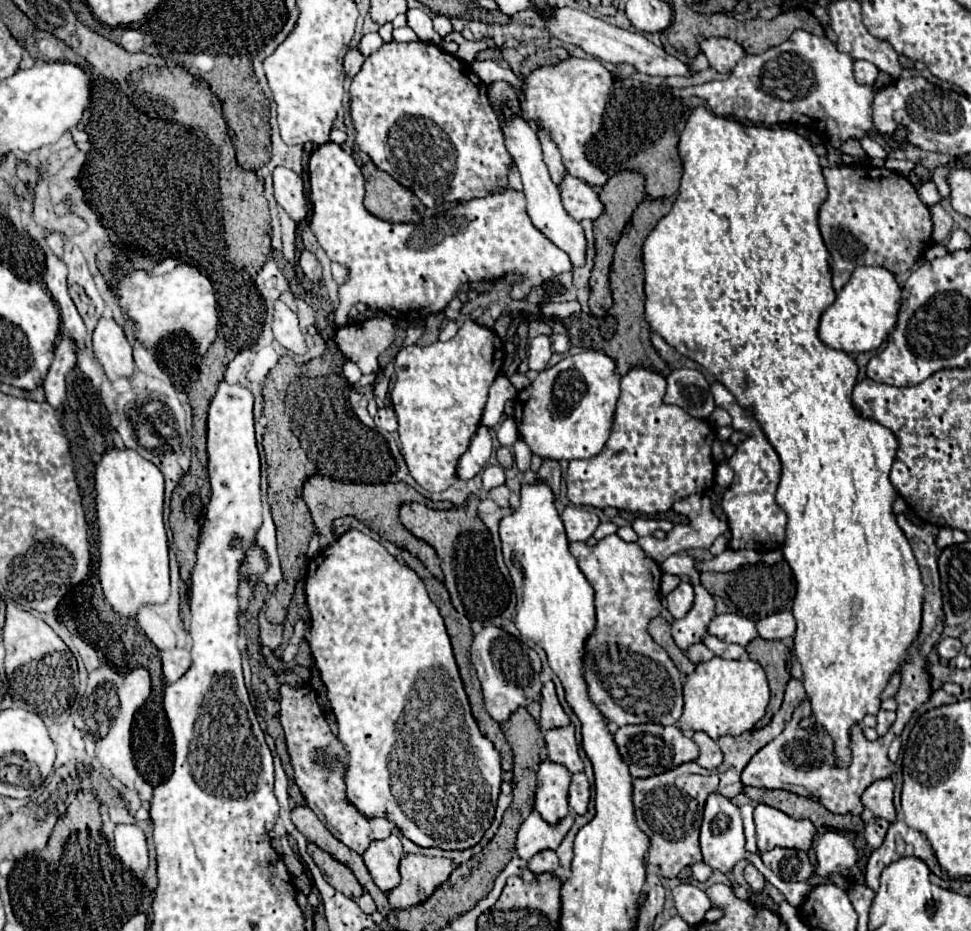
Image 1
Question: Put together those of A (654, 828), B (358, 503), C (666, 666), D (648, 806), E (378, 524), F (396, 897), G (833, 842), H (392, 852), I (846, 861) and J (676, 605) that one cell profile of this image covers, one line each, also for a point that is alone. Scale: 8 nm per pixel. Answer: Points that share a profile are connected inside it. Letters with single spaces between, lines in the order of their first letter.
A D
B E
C
F
G I
H
J

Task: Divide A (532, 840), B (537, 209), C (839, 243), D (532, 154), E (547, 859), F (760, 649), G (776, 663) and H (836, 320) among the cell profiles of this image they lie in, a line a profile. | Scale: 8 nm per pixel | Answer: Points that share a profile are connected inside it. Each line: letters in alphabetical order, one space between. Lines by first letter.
A
B D
C
E
F G
H

